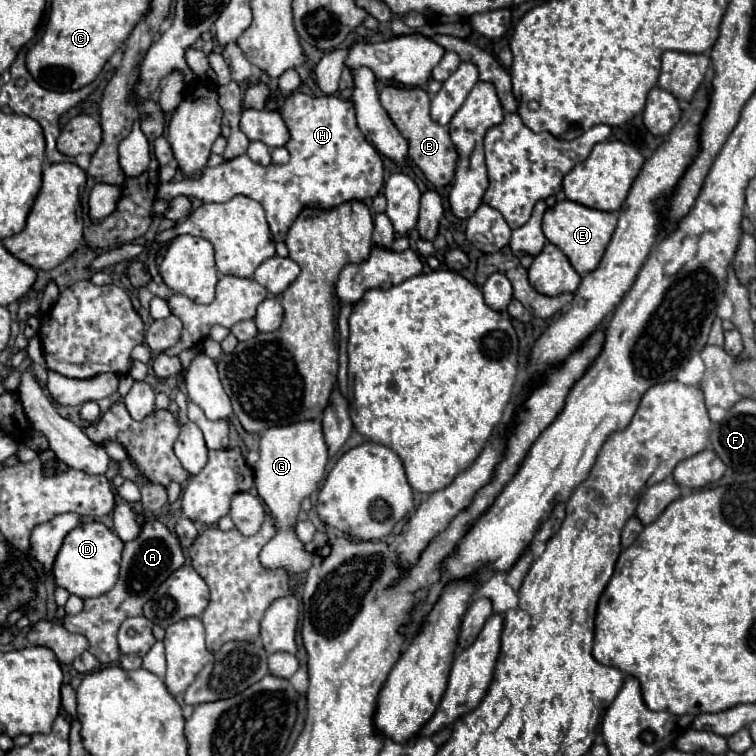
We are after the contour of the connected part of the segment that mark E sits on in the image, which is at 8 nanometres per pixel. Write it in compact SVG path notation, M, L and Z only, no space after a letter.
M564 199L564 201L558 201L554 207L550 207L544 213L542 229L544 229L546 239L550 243L554 243L556 247L560 247L562 253L570 259L570 263L578 271L578 275L586 275L596 269L596 265L600 263L600 259L610 243L610 237L616 229L616 213L590 209L580 203Z

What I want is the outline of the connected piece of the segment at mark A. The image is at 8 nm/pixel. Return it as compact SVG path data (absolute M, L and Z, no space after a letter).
M146 521L142 525L140 535L134 541L128 541L124 545L122 553L122 565L120 565L120 577L116 585L92 599L84 599L84 609L78 615L66 615L64 627L72 633L80 633L90 641L90 653L102 661L104 665L110 665L110 661L116 661L124 669L138 669L142 665L142 659L138 655L120 655L118 643L116 643L116 633L118 627L126 617L142 615L144 603L154 595L154 591L160 587L162 581L166 581L176 569L184 565L186 557L180 547L180 539L168 531L168 527L160 521Z

